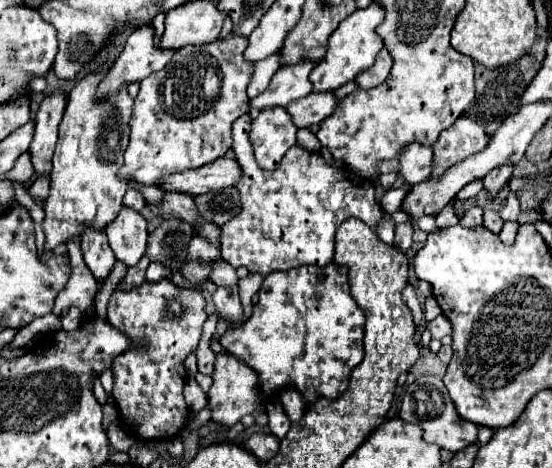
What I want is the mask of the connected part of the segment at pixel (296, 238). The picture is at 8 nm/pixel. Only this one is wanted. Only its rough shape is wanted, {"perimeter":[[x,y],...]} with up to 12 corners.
{"perimeter":[[234,122],[242,210],[222,258],[268,276],[326,266],[350,216],[376,228],[372,181],[292,146],[260,170]]}

